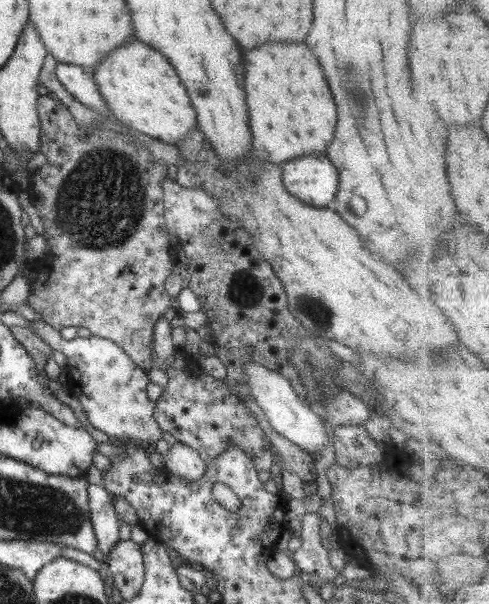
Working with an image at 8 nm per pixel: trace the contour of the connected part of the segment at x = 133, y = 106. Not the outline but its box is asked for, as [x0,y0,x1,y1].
[93,37,197,145]

